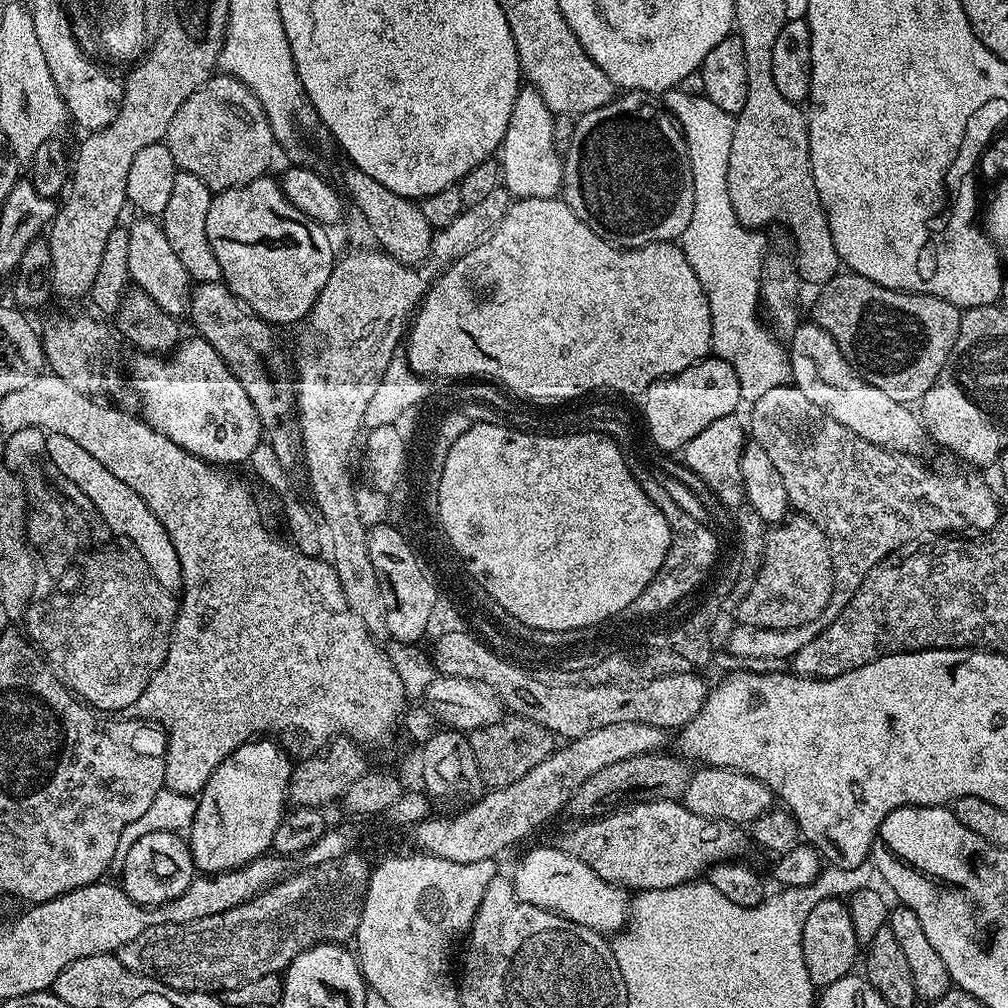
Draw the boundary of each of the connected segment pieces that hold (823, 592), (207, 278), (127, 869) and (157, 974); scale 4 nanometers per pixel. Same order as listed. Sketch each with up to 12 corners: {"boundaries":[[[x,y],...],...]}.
{"boundaries":[[[809,516],[764,533],[735,615],[754,628],[821,619],[834,600],[828,540]],[[177,171],[162,217],[189,281],[215,284],[212,189]],[[179,832],[138,838],[122,887],[153,906],[178,898],[197,875]],[[359,851],[224,913],[154,925],[122,966],[223,994],[358,930]]]}

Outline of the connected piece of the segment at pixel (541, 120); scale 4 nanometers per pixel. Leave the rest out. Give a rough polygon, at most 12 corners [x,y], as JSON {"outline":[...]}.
{"outline":[[531,86],[498,149],[509,197],[556,198],[564,162],[554,114]]}

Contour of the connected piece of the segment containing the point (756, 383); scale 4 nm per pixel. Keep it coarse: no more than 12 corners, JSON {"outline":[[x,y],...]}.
{"outline":[[679,88],[694,214],[678,243],[698,274],[712,352],[741,401],[789,383],[762,319],[765,233],[730,202],[736,116]]}

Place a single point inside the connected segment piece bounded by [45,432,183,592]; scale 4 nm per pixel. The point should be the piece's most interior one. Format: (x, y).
(121, 510)

